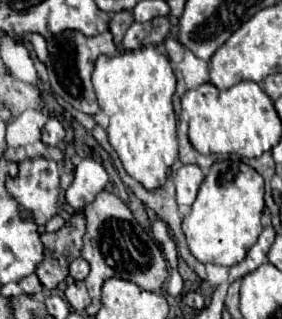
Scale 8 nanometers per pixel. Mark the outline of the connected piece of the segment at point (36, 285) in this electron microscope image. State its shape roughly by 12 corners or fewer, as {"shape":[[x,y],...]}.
{"shape":[[34,273],[20,279],[22,291],[40,295],[42,285]]}

